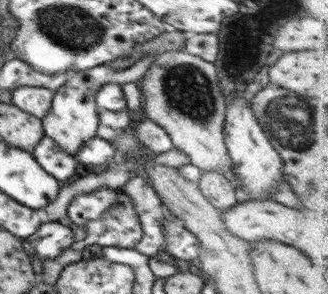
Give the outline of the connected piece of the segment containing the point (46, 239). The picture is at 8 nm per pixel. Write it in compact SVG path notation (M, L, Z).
M46 221L30 238L30 244L36 250L38 258L53 259L76 242L72 229L65 222Z

